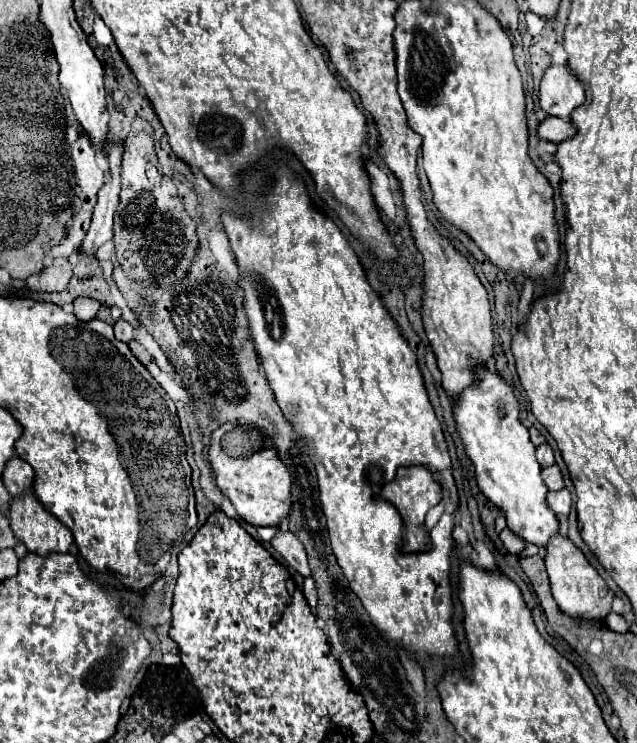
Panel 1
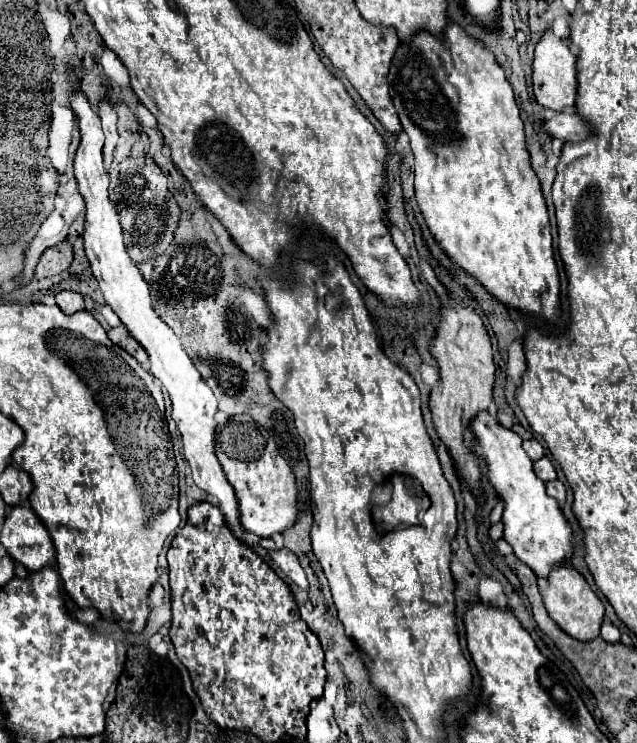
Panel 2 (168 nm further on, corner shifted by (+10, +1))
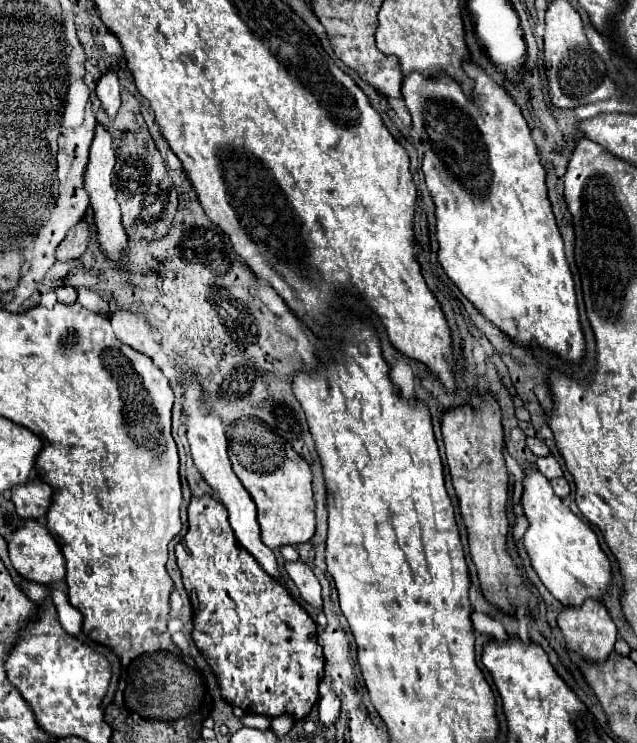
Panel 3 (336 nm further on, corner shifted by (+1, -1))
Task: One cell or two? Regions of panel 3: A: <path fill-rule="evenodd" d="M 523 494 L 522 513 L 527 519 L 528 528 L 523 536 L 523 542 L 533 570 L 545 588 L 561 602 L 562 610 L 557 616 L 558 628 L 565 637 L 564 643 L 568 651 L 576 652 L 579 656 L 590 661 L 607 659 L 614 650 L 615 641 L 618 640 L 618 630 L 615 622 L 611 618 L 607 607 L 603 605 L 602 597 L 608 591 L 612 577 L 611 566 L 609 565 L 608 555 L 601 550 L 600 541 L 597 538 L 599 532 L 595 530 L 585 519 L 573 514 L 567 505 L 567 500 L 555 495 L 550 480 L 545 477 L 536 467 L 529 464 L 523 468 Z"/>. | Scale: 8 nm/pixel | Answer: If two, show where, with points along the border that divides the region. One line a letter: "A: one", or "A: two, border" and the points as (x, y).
A: two, border (601, 599), (590, 597), (586, 598), (579, 605), (563, 606)

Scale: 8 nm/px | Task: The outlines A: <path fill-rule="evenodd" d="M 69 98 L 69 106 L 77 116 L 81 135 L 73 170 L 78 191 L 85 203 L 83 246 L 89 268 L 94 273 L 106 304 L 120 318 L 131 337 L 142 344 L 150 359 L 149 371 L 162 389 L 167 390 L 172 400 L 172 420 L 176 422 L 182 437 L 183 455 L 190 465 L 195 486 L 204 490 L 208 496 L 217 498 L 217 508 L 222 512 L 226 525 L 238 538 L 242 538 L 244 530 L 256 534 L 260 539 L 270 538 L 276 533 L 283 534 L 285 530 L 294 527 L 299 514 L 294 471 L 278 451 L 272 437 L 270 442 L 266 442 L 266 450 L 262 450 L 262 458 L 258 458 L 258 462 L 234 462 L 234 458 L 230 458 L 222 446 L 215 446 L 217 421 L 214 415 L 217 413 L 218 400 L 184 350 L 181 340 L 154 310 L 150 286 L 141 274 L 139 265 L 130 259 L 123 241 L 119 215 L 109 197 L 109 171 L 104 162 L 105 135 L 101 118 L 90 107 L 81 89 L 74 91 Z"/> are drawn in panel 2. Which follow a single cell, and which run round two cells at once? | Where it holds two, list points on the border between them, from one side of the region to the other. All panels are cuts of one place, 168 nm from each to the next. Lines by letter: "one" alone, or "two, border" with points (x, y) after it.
A: two, border (215, 446), (214, 453), (233, 488), (240, 522), (245, 529)

